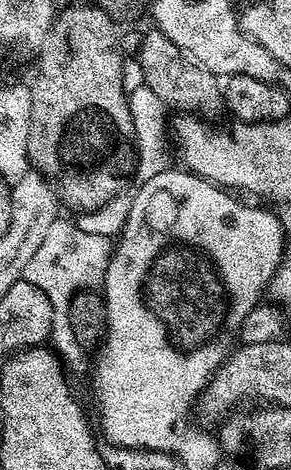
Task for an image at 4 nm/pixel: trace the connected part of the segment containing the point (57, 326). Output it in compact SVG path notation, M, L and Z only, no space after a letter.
M59 220L51 224L43 244L39 244L35 256L27 263L24 279L35 284L47 296L54 309L51 321L51 346L62 363L81 366L85 362L86 351L75 340L75 331L71 329L69 319L69 302L73 295L88 288L97 288L104 283L105 273L109 267L109 258L113 255L114 243L103 236L95 236L89 229L79 228L76 221Z

